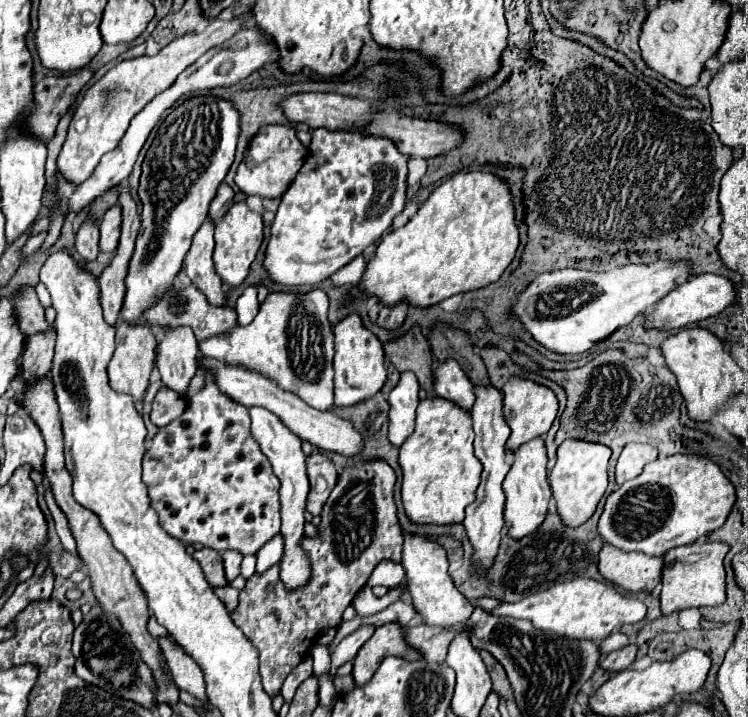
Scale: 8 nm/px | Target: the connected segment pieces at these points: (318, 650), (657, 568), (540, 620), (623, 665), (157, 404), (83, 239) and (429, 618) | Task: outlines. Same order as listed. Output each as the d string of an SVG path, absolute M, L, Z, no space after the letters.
M316 645L312 649L312 659L314 659L314 677L320 677L330 671L330 651L326 645Z
M604 543L600 549L598 569L610 583L620 585L626 591L652 591L660 583L662 557L644 553L626 553L618 547Z
M578 577L572 581L558 583L546 591L534 593L518 603L506 605L500 603L496 607L498 617L516 617L516 619L528 619L536 629L552 631L556 635L572 637L572 639L592 639L600 643L606 639L614 629L626 625L626 623L638 623L646 615L646 605L638 599L628 599L620 595L612 585Z
M628 645L628 647L624 647L624 649L618 649L618 651L614 651L614 653L608 653L608 655L602 659L600 667L602 667L604 671L614 671L614 673L618 673L618 671L622 671L622 669L628 669L628 667L634 663L634 657L636 657L636 645Z
M162 387L156 393L156 399L152 403L152 413L150 413L150 421L156 427L166 427L168 423L172 423L176 417L180 417L186 409L186 401L184 397L176 395L174 391L170 391L168 387Z
M84 221L80 231L76 233L76 253L82 261L90 263L98 257L98 223L96 221Z
M404 535L402 567L406 571L412 603L416 607L416 611L424 617L424 623L438 625L438 627L454 627L454 625L464 625L464 621L468 621L474 607L454 587L452 577L448 575L446 551L436 541L430 541L430 539L418 537L418 535Z

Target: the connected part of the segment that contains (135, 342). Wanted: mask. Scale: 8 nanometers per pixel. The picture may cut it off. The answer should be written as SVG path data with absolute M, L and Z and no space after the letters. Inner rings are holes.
M118 323L116 351L108 365L110 387L118 393L126 393L126 395L132 395L134 399L142 399L148 387L152 367L154 367L154 357L156 357L156 339L144 323L140 323L140 327L128 327L128 323Z

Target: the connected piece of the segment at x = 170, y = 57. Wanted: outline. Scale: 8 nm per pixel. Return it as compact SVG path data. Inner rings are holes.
M216 19L208 23L208 27L202 33L178 37L170 45L162 47L162 51L158 51L156 55L140 55L134 59L124 59L116 63L112 69L108 69L102 79L94 81L86 89L82 101L78 103L72 115L64 147L58 155L58 173L74 185L80 185L84 179L88 179L88 175L94 171L102 155L118 147L120 139L124 137L124 131L128 129L136 113L140 113L156 95L166 91L176 81L176 77L188 65L192 65L200 55L204 55L210 47L224 43L238 31L240 31L238 19L232 21Z

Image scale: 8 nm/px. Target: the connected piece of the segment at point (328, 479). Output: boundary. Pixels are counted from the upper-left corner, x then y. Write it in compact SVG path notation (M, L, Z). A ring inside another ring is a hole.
M320 453L308 457L308 479L310 479L310 495L308 495L308 511L312 515L320 515L332 487L336 485L336 467L332 461Z

